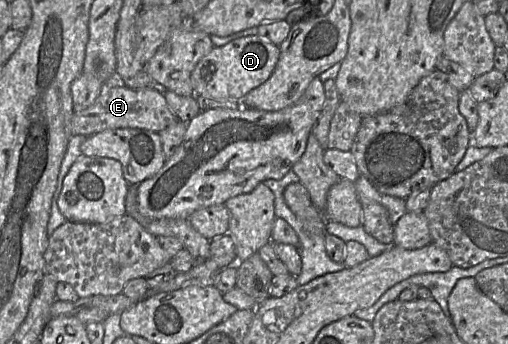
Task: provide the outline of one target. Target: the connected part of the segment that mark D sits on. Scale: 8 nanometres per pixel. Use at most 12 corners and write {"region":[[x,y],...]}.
{"region":[[258,35],[214,47],[194,93],[241,103],[271,76],[279,46]]}

